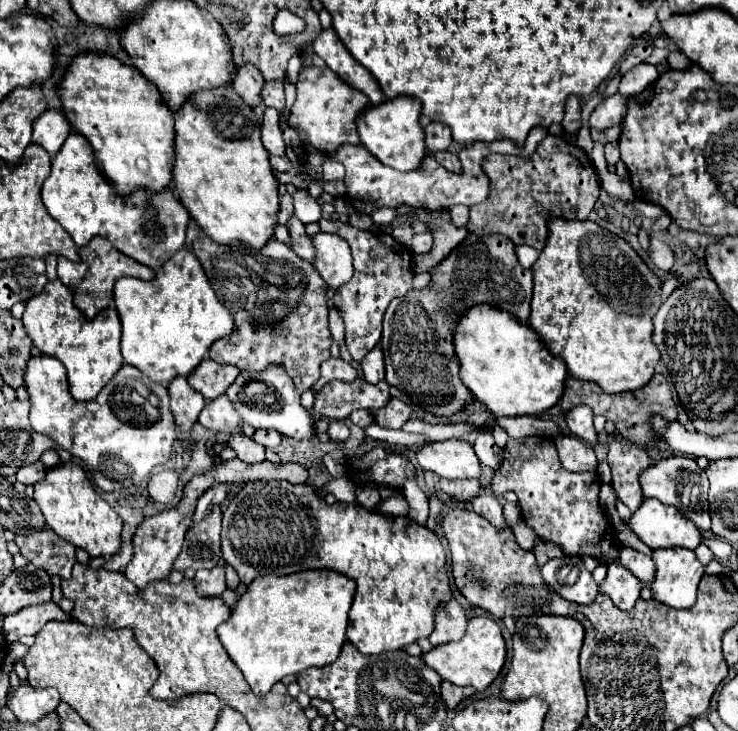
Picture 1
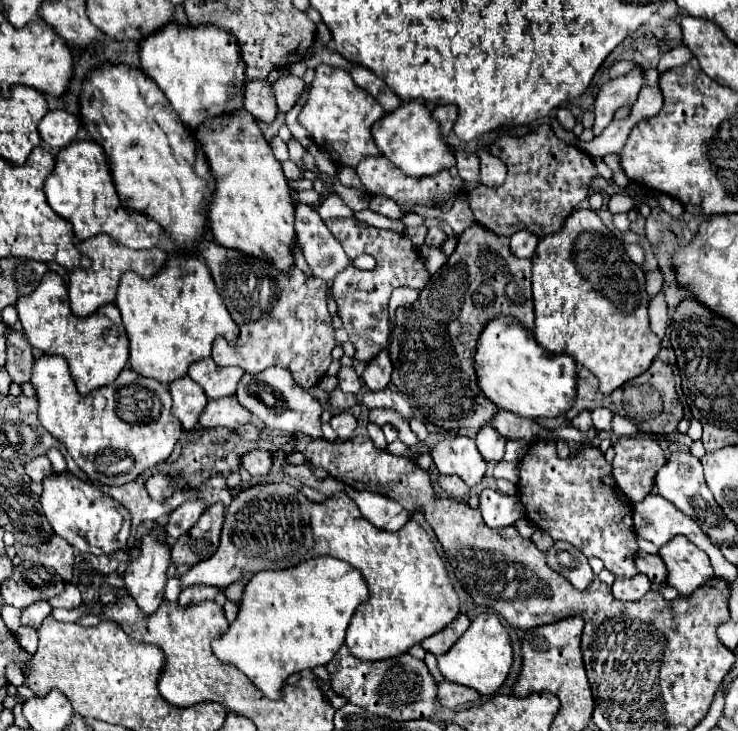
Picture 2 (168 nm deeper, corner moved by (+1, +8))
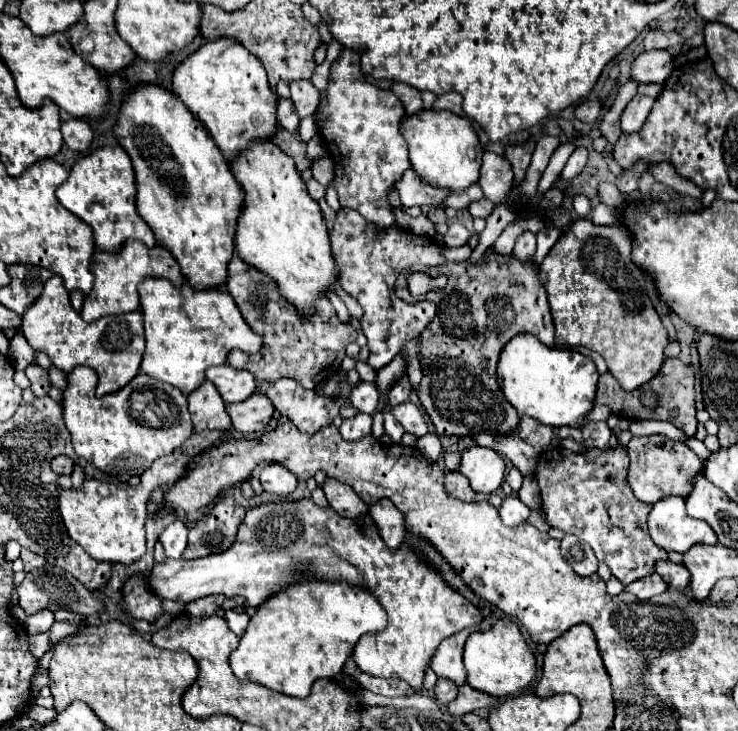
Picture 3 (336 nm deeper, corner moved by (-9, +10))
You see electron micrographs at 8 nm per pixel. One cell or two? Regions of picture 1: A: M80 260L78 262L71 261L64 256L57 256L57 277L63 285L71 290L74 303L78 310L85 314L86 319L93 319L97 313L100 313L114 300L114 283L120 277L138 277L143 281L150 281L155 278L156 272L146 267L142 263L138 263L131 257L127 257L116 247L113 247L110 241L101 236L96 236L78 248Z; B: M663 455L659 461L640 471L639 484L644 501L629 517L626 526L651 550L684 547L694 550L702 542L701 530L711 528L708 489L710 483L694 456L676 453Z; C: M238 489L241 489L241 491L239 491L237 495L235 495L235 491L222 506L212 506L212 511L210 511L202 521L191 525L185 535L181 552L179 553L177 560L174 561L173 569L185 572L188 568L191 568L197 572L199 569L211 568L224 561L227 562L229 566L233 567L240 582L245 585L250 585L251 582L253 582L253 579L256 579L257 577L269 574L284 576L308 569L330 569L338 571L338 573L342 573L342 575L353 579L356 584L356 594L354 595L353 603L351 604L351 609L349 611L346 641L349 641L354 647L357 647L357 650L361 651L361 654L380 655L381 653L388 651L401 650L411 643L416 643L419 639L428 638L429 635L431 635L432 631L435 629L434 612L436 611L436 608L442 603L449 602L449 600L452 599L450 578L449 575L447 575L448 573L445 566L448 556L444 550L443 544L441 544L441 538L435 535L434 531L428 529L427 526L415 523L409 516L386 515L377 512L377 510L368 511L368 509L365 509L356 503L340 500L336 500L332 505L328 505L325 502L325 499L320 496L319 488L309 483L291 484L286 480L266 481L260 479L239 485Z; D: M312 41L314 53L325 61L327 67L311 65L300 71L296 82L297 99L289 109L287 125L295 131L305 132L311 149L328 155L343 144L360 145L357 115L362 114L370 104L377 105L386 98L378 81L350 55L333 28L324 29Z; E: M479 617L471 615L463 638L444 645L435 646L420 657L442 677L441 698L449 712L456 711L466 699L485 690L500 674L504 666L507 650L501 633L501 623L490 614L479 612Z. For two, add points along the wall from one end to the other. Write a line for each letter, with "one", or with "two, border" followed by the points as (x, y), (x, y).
A: one
B: two, border (644, 498), (656, 498), (665, 504), (676, 506), (700, 530)
C: two, border (222, 506), (219, 542), (221, 558), (223, 560)
D: two, border (327, 66), (345, 82), (352, 87), (356, 87), (370, 103)
E: two, border (442, 680), (448, 680), (457, 685), (470, 685), (477, 691)

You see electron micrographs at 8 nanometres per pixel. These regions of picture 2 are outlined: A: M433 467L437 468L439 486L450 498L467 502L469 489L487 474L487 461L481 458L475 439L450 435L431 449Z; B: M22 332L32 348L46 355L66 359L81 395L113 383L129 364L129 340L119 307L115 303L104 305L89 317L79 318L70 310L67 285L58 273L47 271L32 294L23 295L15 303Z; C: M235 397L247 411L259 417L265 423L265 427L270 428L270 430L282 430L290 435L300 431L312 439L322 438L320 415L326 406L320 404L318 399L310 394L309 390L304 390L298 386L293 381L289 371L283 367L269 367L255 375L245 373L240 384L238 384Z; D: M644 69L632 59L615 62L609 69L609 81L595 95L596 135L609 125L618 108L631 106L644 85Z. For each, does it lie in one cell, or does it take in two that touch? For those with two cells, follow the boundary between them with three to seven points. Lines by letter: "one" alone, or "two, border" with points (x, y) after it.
A: two, border (439, 474), (455, 474), (469, 488)
B: one
C: one
D: two, border (636, 63), (623, 74), (610, 79)

